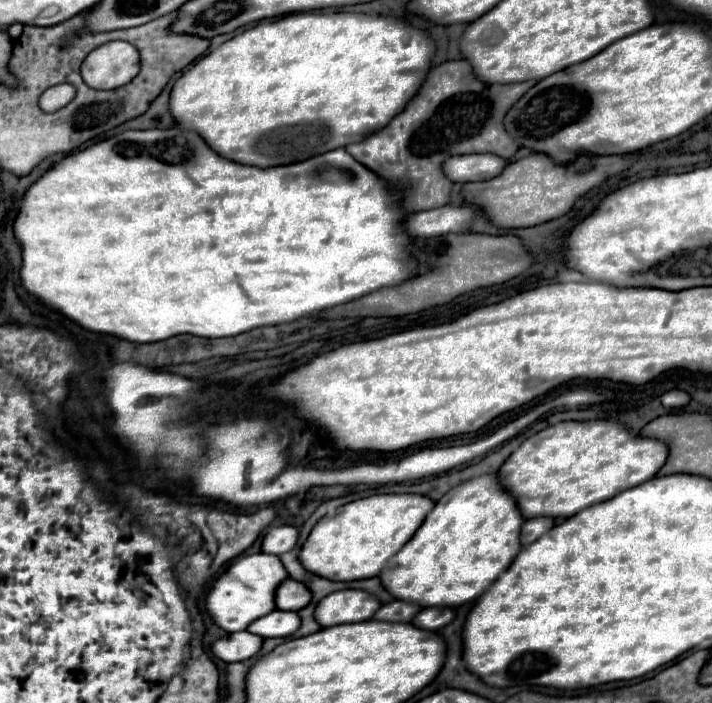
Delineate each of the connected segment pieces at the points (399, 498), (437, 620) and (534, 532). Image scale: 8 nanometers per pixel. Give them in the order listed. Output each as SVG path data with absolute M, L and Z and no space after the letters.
M394 493L394 495L370 495L352 503L346 503L342 507L338 507L334 513L322 517L310 537L306 539L302 551L300 551L300 561L308 571L314 571L326 579L332 581L356 581L356 579L368 579L368 577L376 577L380 575L382 567L388 563L390 557L394 557L404 543L414 535L414 531L418 531L418 527L422 525L422 519L426 519L426 515L430 513L430 507L434 507L434 501L426 495L418 495L418 493Z
M428 607L428 609L422 609L414 619L412 623L416 627L422 627L422 629L428 629L428 631L438 631L442 627L446 627L452 619L456 617L456 611L442 611L438 607Z
M532 517L532 519L526 519L524 525L522 525L522 533L520 533L522 547L528 547L540 535L550 531L552 527L554 527L554 519L552 517Z

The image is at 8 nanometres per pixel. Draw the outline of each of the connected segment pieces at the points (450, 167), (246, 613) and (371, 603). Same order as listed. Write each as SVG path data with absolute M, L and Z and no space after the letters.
M460 155L450 157L444 163L446 177L456 183L468 181L486 181L502 173L508 165L506 159L498 159L498 155Z
M256 553L256 555L244 555L236 559L224 575L216 579L212 585L208 597L206 597L206 609L224 631L244 631L254 619L260 619L262 615L268 615L274 611L274 589L278 589L278 583L282 579L288 579L286 569L282 567L282 561L276 555Z
M342 589L330 593L316 607L316 621L322 627L334 627L342 623L358 623L364 619L372 619L380 609L380 601L362 589Z

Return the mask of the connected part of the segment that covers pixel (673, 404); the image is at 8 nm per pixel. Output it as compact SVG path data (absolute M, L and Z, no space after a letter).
M670 389L662 395L662 405L668 409L680 409L690 401L690 395L682 389Z

